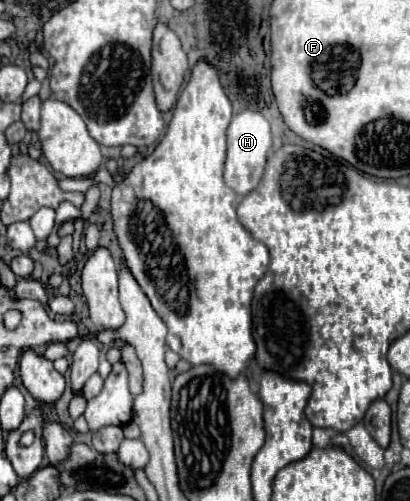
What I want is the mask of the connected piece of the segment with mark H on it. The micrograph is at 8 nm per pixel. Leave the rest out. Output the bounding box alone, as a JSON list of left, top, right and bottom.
[225,110,271,194]

